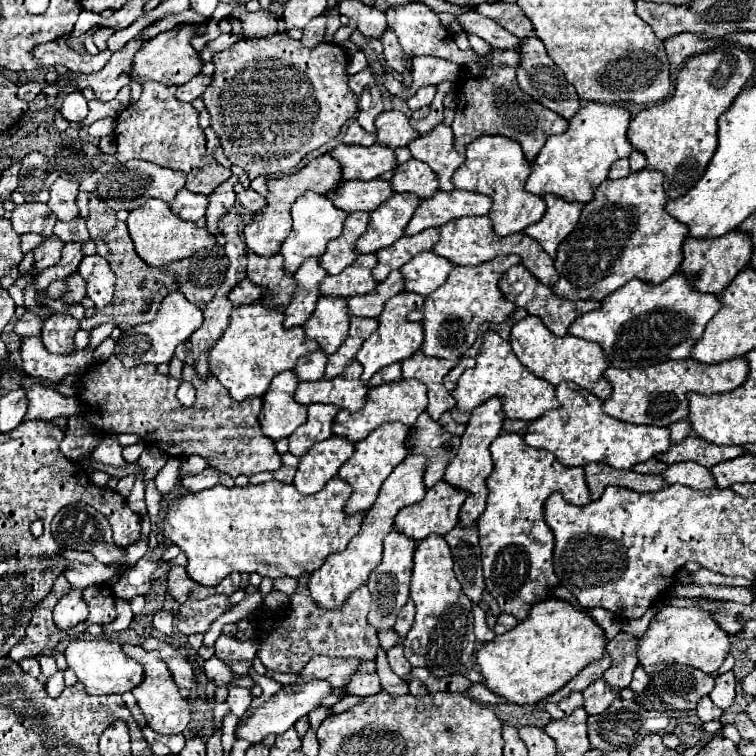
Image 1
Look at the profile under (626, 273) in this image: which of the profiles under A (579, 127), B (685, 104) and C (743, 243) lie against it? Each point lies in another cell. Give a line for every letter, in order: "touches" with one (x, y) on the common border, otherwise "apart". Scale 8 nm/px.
A: touches (594, 191)
B: touches (662, 180)
C: touches (682, 253)

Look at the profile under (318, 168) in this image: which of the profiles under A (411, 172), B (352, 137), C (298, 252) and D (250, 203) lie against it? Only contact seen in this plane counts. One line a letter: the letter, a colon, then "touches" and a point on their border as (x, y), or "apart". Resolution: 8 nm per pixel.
A: apart
B: apart
C: touches (290, 212)
D: touches (262, 207)

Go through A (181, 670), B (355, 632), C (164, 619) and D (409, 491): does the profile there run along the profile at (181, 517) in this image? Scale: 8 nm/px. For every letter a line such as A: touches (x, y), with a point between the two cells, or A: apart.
A: apart
B: touches (302, 574)
C: apart
D: touches (344, 549)

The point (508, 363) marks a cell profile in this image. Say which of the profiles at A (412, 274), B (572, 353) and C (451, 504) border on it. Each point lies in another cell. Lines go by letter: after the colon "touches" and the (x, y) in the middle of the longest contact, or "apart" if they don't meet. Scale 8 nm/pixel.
A: apart
B: touches (527, 368)
C: apart

